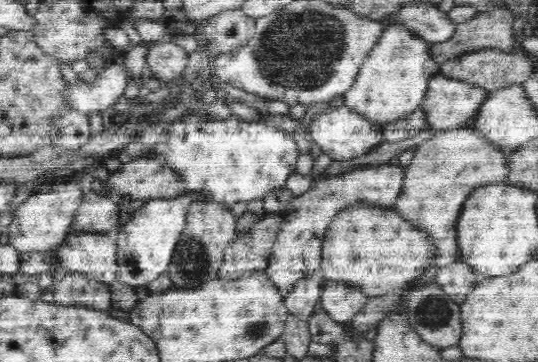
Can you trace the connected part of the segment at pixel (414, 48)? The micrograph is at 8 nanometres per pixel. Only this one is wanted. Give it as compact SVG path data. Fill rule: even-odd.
M392 19L385 25L377 45L366 55L354 85L345 93L345 106L380 123L390 123L402 119L415 110L424 100L430 79L439 74L441 64L436 62L431 50L432 42L418 36L405 22Z

